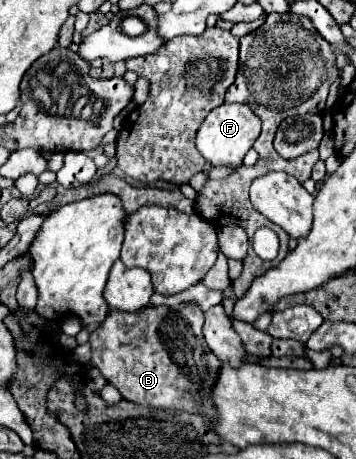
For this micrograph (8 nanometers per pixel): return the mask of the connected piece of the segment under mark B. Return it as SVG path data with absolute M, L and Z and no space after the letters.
M178 305L178 307L148 307L138 313L108 313L104 323L90 333L92 359L90 365L96 367L108 383L112 383L122 399L154 407L154 409L180 409L188 413L202 415L206 421L216 421L216 407L212 401L212 389L218 381L218 371L222 363L208 349L202 335L204 313L198 305Z

